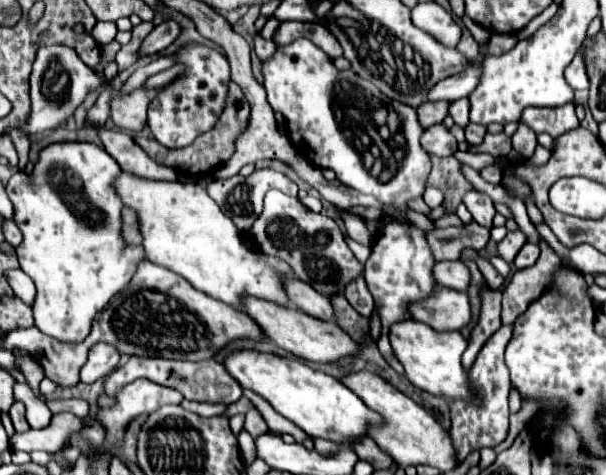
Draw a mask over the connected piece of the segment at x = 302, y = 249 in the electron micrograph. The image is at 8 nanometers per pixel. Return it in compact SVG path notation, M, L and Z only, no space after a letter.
M271 189L265 195L263 213L249 229L249 237L265 255L285 261L295 277L303 279L323 295L343 293L343 287L363 271L363 265L347 247L345 235L331 217L313 213L297 197L289 197L279 189Z

